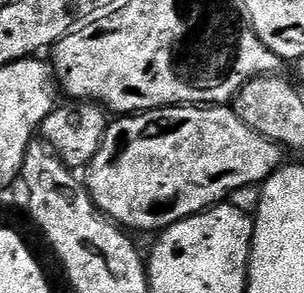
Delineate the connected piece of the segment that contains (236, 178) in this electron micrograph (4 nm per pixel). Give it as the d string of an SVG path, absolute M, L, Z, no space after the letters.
M173 106L171 108L155 108L153 112L142 112L139 114L124 114L113 119L108 125L106 134L102 138L102 146L98 146L98 154L89 162L86 175L86 187L88 197L95 202L97 208L104 213L107 219L123 226L125 229L133 230L137 228L140 232L159 233L161 230L170 227L171 224L182 222L186 218L196 216L199 212L205 212L208 208L215 208L217 204L225 203L229 199L231 192L240 192L243 188L248 188L251 184L255 186L263 185L264 181L281 167L282 149L273 140L267 140L262 134L250 130L242 118L238 118L235 110L228 106Z

